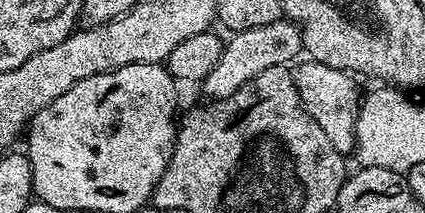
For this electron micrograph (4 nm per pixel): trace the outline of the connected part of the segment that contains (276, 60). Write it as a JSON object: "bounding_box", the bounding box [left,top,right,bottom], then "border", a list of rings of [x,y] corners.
{"bounding_box":[202,20,301,99],"border":[[[281,20],[274,24],[262,24],[262,28],[235,31],[225,41],[222,56],[218,56],[214,72],[210,72],[210,76],[204,78],[202,89],[209,94],[207,96],[209,99],[225,98],[251,78],[258,76],[258,72],[266,72],[266,68],[275,66],[288,66],[295,63],[301,54],[300,27],[294,22]]]}

